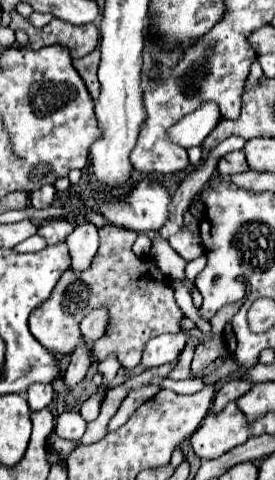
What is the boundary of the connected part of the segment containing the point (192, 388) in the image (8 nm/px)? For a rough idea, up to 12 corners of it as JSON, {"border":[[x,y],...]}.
{"border":[[201,376],[189,380],[153,378],[151,384],[177,394],[195,394],[205,388]]}

